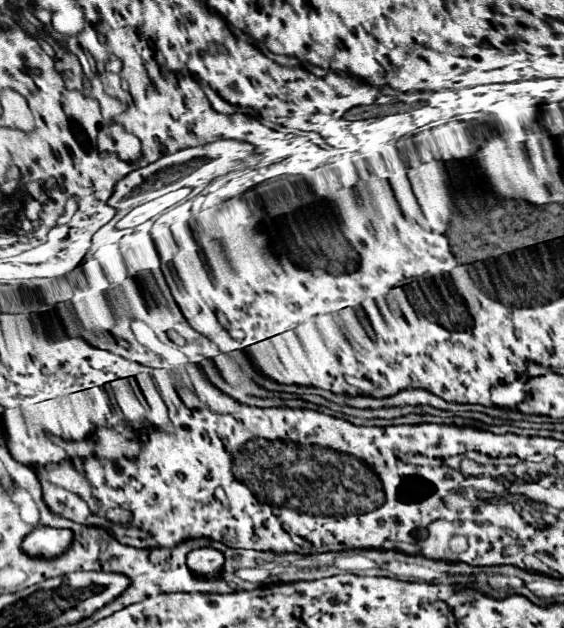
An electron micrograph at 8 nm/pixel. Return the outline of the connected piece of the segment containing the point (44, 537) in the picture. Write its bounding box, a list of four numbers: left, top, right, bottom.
[22,526,72,558]

